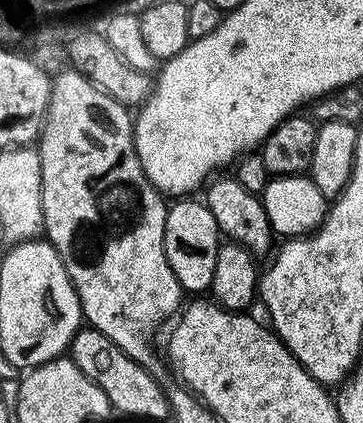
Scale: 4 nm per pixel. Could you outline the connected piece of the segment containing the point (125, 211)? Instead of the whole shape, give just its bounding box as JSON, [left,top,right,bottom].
[37,68,185,379]

